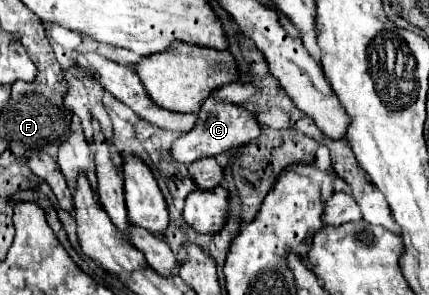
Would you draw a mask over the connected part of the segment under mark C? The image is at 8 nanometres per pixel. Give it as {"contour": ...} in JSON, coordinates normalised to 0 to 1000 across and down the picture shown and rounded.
{"contour":[[[487,329],[473,342],[469,369],[459,376],[455,431],[445,444],[436,444],[431,458],[422,458],[417,471],[408,471],[394,519],[399,519],[403,546],[441,559],[441,553],[473,539],[473,532],[506,532],[515,519],[529,519],[529,512],[548,505],[548,492],[566,492],[571,478],[590,478],[599,458],[604,458],[604,424],[599,424],[599,397],[590,383],[580,383],[576,369],[566,369],[548,349],[501,342]]]}

